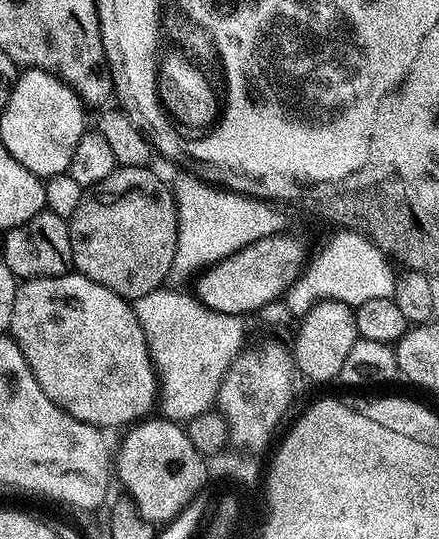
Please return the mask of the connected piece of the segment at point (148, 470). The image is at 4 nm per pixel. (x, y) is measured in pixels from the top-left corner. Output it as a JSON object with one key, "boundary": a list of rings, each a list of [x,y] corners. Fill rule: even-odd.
{"boundary":[[[166,419],[151,420],[140,420],[126,430],[127,438],[120,443],[119,453],[117,449],[117,481],[127,488],[124,489],[126,496],[134,501],[146,521],[168,523],[174,520],[194,496],[204,492],[203,484],[209,481],[208,462],[204,455],[197,451],[197,447],[189,443],[187,430],[182,424]]]}

